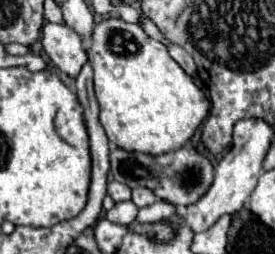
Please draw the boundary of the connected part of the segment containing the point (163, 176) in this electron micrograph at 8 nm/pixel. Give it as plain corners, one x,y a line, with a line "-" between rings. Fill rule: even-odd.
114,146
110,150
110,160
112,160
110,172
114,180
130,188
148,188
156,194
156,198
174,204
176,208
198,202
208,192
214,180
214,166
194,146
186,146
176,152
168,152
160,156
148,156
140,152
128,152
126,156
126,150
120,150
118,146
-
126,160
128,160
128,174
126,174

